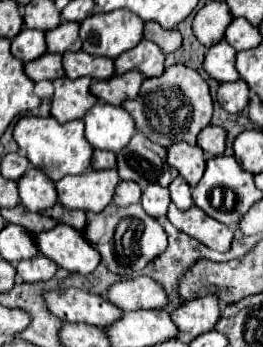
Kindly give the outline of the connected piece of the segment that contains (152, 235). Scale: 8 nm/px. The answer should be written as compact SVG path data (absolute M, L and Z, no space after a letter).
M110 204L98 214L88 212L86 218L88 218L84 228L86 240L100 252L106 268L122 278L132 278L148 262L152 262L152 258L160 256L168 246L166 230L158 224L156 218L144 212L142 204L132 204L128 208L116 208L114 204Z

